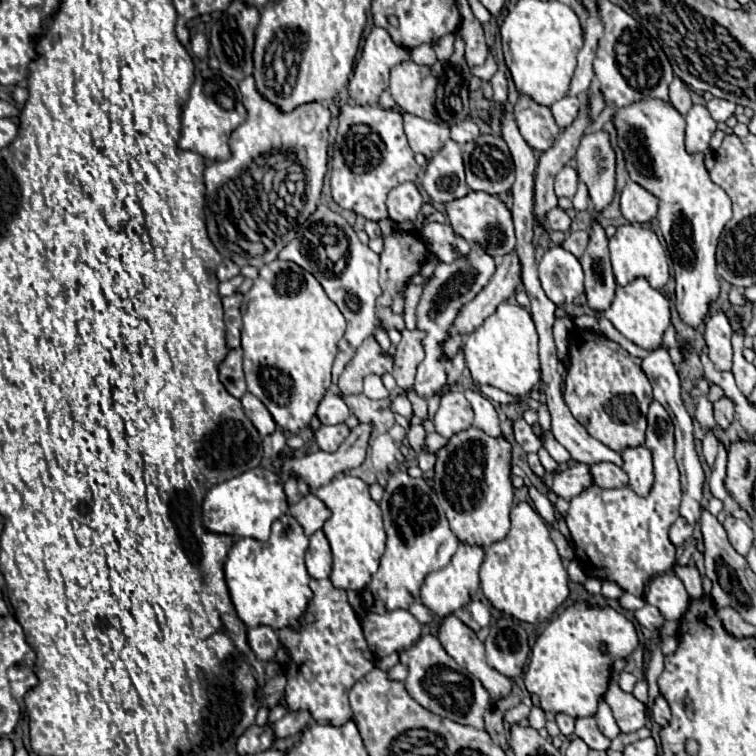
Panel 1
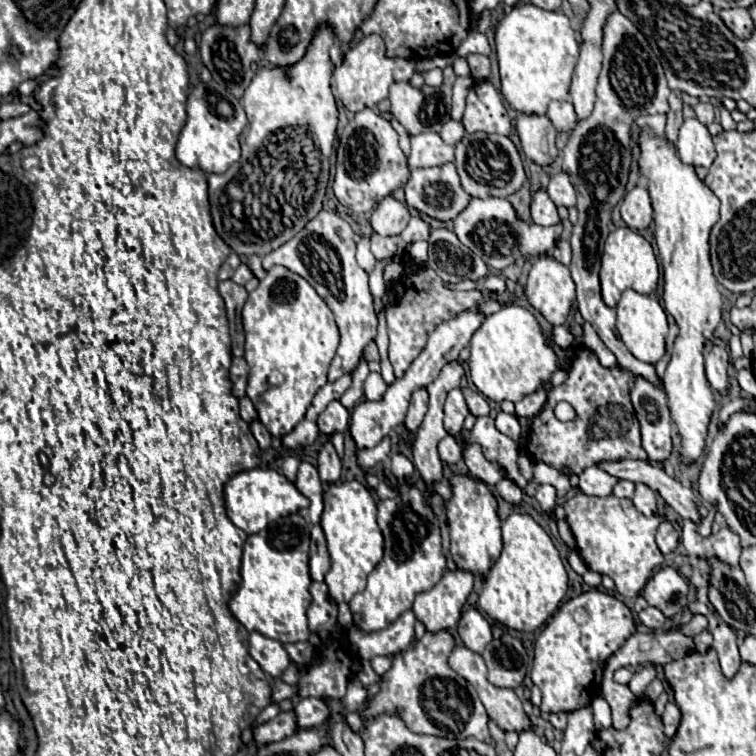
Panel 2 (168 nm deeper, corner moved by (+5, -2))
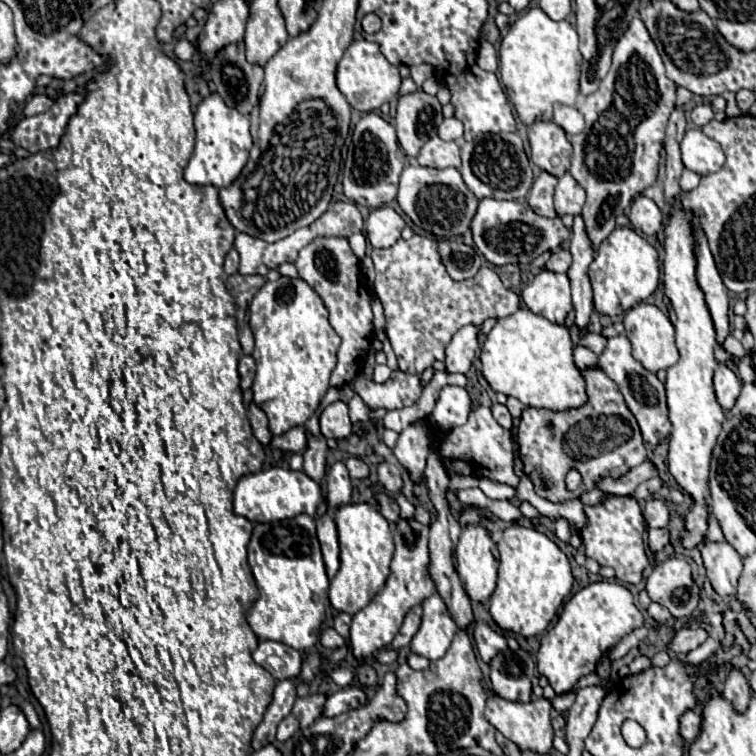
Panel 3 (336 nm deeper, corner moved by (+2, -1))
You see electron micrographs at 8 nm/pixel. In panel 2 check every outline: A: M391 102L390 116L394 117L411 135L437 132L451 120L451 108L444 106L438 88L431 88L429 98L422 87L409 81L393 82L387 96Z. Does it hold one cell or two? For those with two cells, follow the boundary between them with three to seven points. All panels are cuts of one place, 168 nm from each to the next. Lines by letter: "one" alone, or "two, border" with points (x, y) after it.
A: one

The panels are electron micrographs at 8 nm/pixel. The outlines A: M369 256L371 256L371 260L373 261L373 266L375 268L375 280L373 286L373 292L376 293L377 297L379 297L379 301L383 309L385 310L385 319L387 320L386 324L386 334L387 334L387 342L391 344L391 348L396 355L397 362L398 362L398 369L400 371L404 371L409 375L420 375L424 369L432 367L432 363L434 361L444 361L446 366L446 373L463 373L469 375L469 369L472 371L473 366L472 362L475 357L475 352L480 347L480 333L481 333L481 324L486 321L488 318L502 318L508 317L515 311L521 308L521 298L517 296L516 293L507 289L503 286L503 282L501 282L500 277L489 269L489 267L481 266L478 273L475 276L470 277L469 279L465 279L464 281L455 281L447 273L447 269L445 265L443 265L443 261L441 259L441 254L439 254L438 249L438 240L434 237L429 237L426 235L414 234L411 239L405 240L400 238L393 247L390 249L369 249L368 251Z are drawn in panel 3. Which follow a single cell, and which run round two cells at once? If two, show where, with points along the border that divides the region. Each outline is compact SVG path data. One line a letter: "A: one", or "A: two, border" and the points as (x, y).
A: two, border (479, 326), (471, 323), (463, 325), (446, 345), (444, 361)

